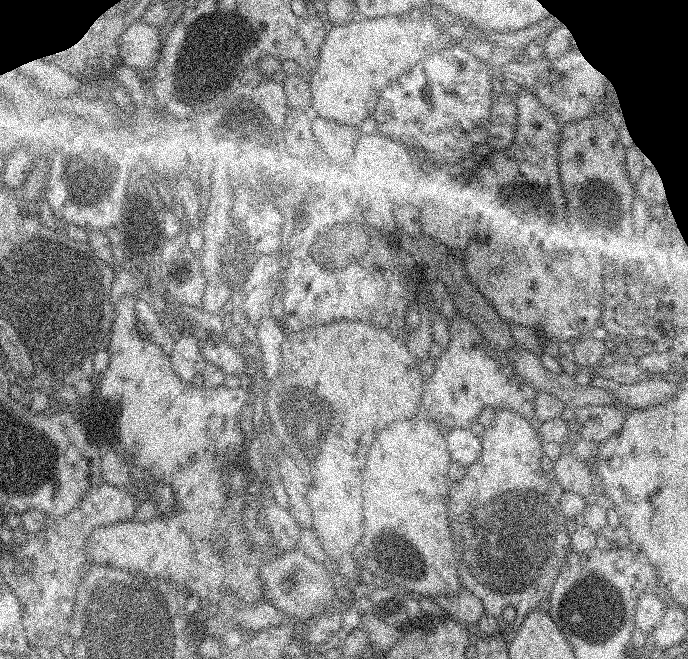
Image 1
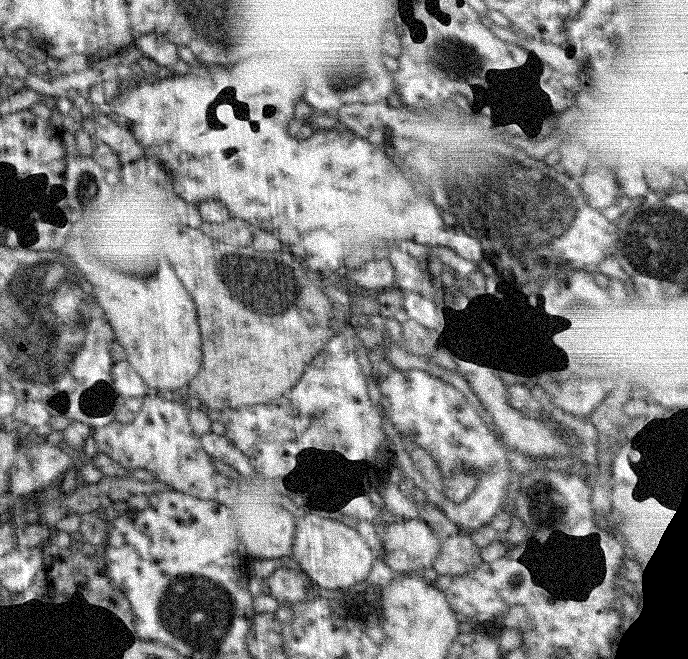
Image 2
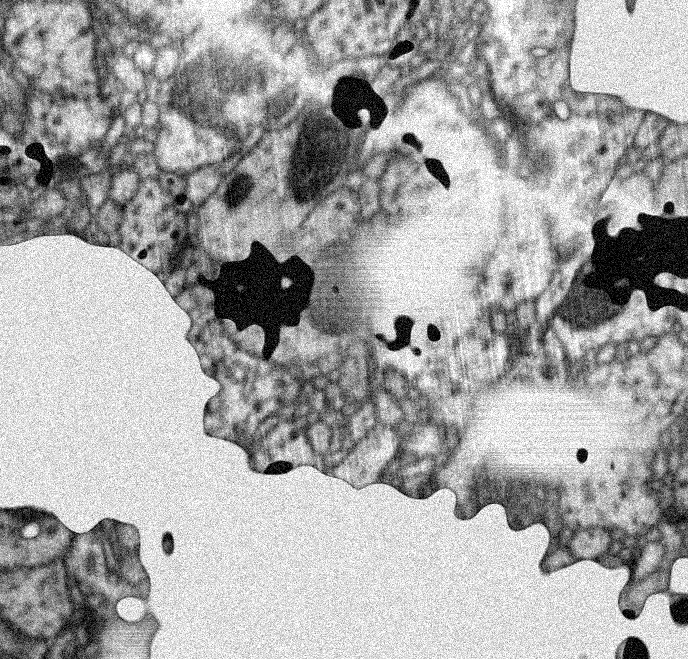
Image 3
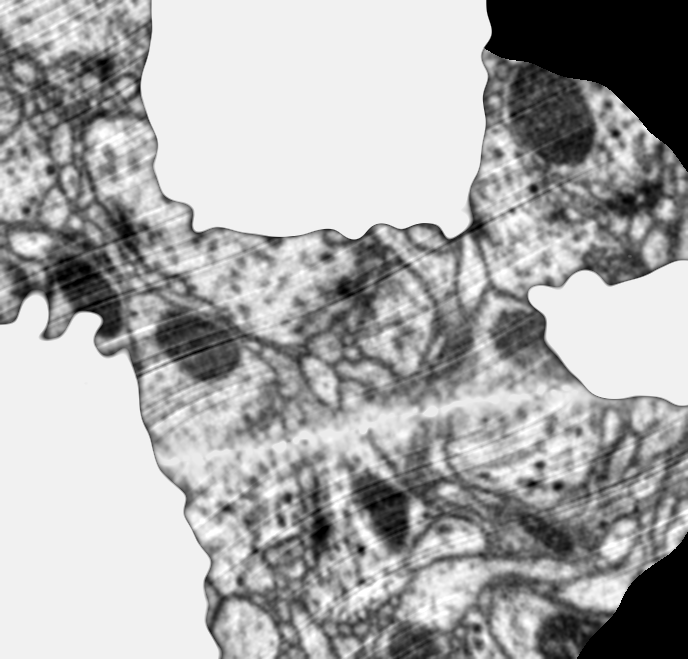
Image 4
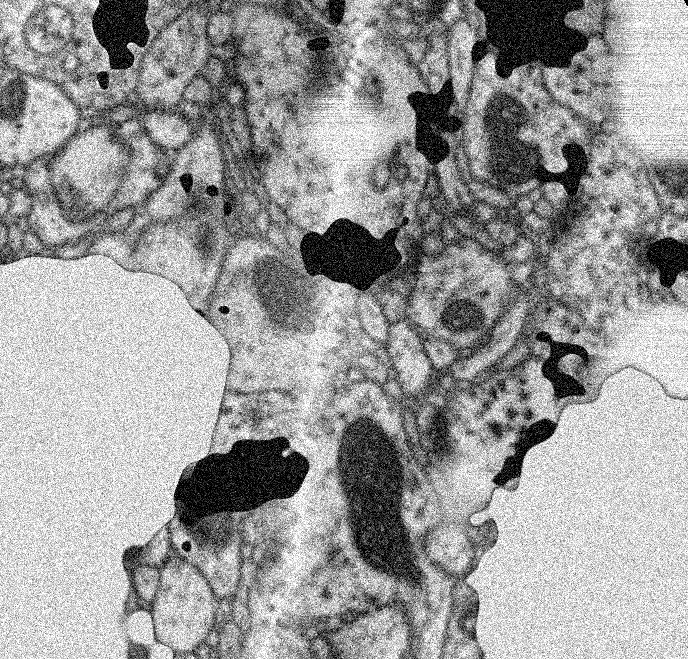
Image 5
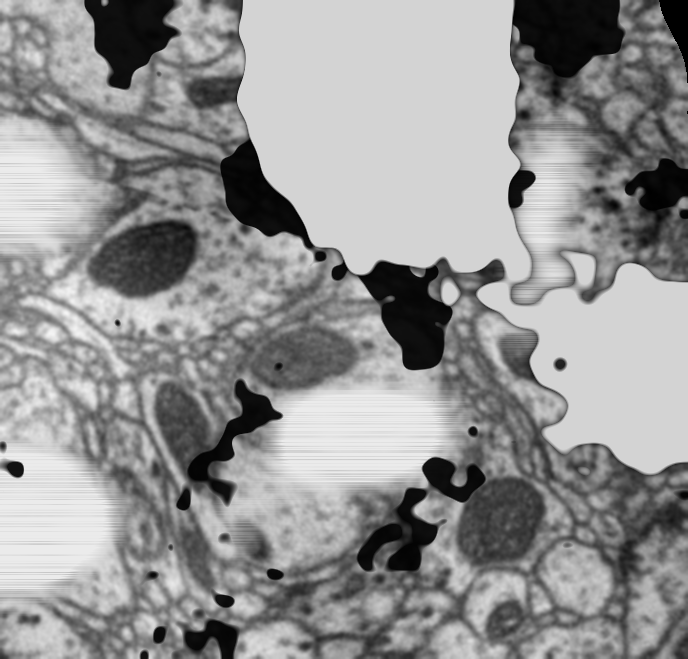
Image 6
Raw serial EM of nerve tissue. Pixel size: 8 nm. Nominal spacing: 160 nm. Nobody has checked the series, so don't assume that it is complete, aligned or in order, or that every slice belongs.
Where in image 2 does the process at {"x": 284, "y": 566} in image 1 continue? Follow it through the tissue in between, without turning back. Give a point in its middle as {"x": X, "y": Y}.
{"x": 146, "y": 176}

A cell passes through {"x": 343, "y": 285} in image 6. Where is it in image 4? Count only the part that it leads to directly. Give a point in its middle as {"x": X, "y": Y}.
{"x": 323, "y": 379}

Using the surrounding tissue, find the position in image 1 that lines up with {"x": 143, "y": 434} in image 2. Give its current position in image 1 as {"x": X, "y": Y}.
{"x": 483, "y": 393}

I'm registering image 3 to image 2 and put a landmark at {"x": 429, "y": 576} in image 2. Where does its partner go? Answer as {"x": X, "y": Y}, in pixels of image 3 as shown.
{"x": 109, "y": 536}

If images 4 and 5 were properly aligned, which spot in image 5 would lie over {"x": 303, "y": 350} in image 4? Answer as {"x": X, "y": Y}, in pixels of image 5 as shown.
{"x": 374, "y": 305}

